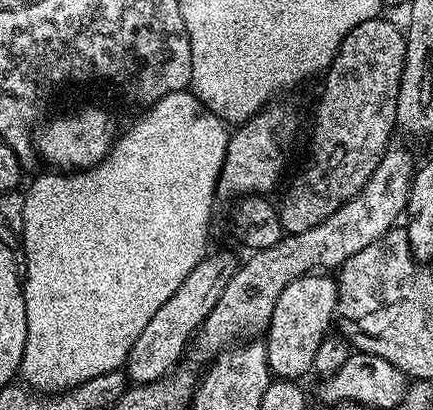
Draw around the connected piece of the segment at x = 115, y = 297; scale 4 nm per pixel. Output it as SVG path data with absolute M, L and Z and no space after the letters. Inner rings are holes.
M191 91L168 93L163 95L154 105L148 106L146 117L141 117L125 134L116 138L108 156L98 165L80 171L45 171L24 190L23 231L20 248L25 249L23 257L23 288L25 290L25 306L27 307L27 343L23 347L23 359L19 377L28 388L42 394L59 393L79 383L87 383L87 379L95 379L95 375L107 375L107 371L115 371L124 366L131 347L135 347L135 339L139 339L143 327L155 316L155 311L179 291L183 279L191 275L191 271L207 256L205 244L209 241L209 224L213 221L213 201L218 200L217 184L223 171L223 159L227 155L230 126L220 121L204 103Z

